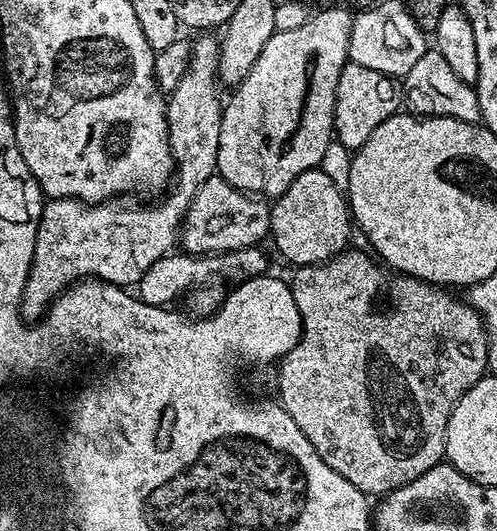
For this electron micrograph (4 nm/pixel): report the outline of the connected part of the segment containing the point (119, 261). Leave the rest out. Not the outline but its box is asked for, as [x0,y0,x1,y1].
[20,36,224,319]

